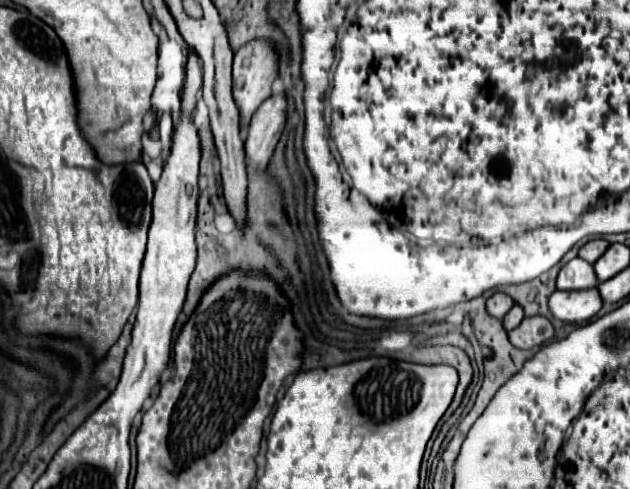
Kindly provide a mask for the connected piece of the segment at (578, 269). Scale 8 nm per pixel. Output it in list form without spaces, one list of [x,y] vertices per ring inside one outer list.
[[[574,258],[560,268],[556,288],[558,290],[588,290],[596,286],[596,276],[592,264],[584,262],[582,258]]]

